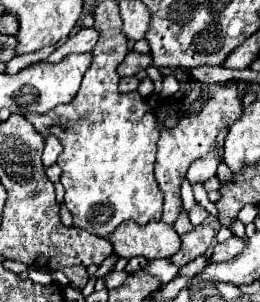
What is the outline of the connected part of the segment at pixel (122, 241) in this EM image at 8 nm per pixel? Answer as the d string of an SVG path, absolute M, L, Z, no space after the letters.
M127 220L109 236L109 240L113 242L115 254L121 258L171 258L181 248L181 236L173 226L163 222L149 222L139 226L133 220Z

